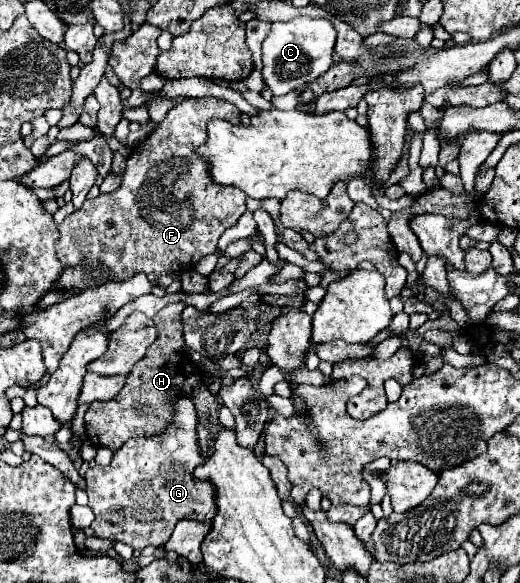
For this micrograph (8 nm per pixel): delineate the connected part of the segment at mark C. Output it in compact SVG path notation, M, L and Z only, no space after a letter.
M292 18L290 22L272 22L262 42L262 76L274 96L302 90L306 84L322 76L334 62L336 30L326 18Z

